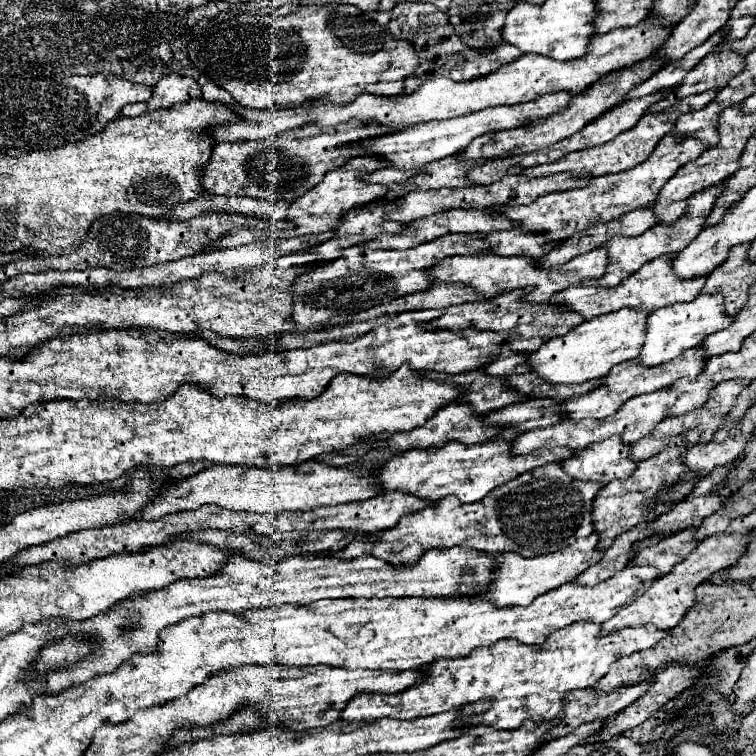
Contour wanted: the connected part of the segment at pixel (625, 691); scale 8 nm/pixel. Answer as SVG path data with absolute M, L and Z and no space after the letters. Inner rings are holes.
M644 681L644 683L624 685L608 695L594 695L596 693L594 689L571 691L564 701L560 725L552 729L552 733L548 733L548 741L570 733L584 723L605 720L614 713L626 709L630 703L640 699L648 691L648 687L650 683Z

